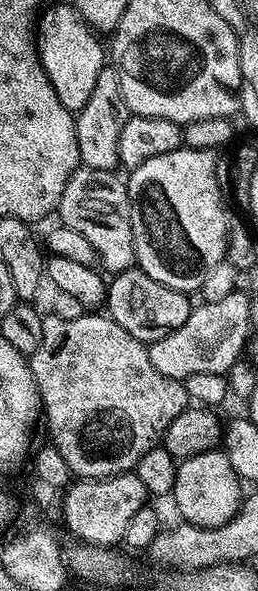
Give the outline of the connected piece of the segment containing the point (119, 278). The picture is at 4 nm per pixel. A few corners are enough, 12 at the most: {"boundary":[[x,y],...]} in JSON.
{"boundary":[[132,266],[110,277],[106,315],[150,346],[192,297]]}

